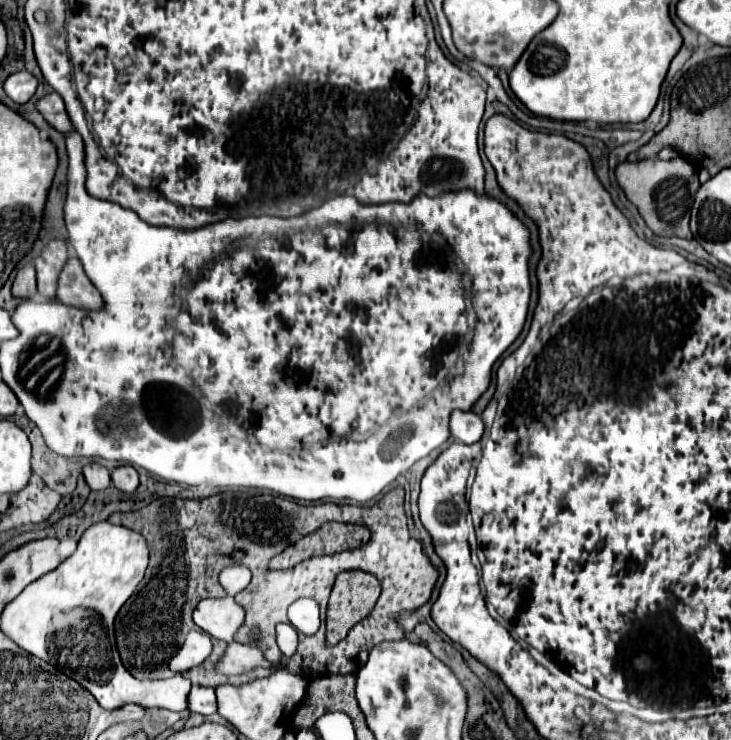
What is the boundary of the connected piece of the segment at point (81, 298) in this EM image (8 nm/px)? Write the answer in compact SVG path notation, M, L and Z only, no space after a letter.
M71 257L59 275L57 299L73 307L85 307L85 309L101 307L101 295L85 275L77 257Z

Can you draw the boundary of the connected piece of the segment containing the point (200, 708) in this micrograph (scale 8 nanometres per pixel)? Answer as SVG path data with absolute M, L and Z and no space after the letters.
M193 687L191 693L189 693L189 711L201 713L201 715L217 713L215 689L211 689L211 687Z

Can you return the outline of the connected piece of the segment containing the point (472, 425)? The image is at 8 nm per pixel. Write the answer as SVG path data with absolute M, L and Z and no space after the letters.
M453 411L449 429L451 429L451 435L455 441L473 445L483 435L483 421L479 415L475 415L471 411Z

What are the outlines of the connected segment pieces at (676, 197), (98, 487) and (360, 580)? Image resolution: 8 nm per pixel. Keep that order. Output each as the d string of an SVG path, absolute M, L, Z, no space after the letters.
M685 157L669 161L659 159L643 159L637 163L623 161L615 169L615 179L619 187L625 191L625 197L637 207L639 215L655 235L691 239L689 213L693 197L699 189L697 167L693 163L689 163Z
M99 463L83 467L83 477L85 477L87 485L91 487L91 491L103 491L103 489L107 489L111 485L109 471Z
M343 571L335 581L327 611L326 641L334 646L343 640L351 627L365 619L379 597L379 581L365 571Z

